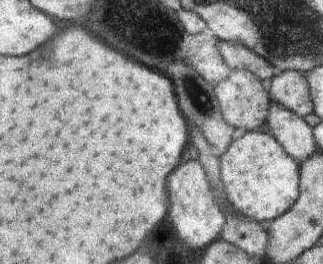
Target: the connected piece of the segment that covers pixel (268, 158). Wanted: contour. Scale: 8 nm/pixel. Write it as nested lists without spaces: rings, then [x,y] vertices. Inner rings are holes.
[[[246,131],[232,140],[227,151],[219,157],[221,183],[229,204],[244,217],[271,221],[289,211],[297,195],[299,167],[297,161],[270,133]]]

